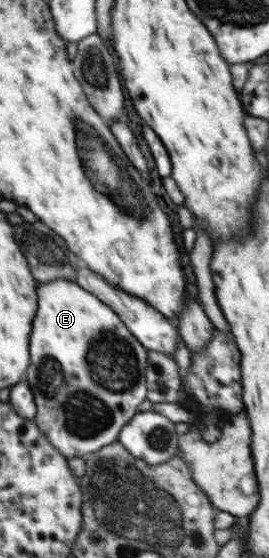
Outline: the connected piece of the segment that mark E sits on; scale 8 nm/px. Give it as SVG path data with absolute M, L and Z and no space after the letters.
M64 279L37 284L37 312L34 318L34 327L32 327L31 331L30 369L26 371L26 381L28 381L36 401L37 414L34 417L34 421L38 425L40 432L68 460L73 457L83 457L86 454L94 453L105 445L116 442L122 427L125 427L132 419L131 417L139 411L138 405L147 399L145 372L149 350L132 335L132 332L118 315L114 313L113 309L110 309L102 300L99 300L89 291L82 289L75 281L64 281Z

